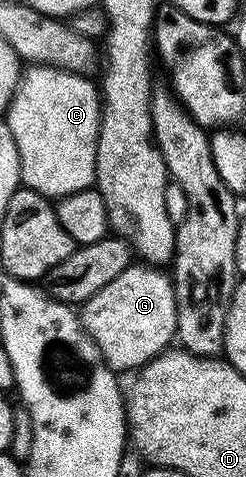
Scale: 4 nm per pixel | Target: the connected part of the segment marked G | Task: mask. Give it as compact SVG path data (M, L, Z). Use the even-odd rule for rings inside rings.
M131 265L115 277L108 285L103 285L95 297L91 297L79 311L79 318L85 327L85 331L95 341L103 361L115 373L121 371L136 372L138 369L151 362L156 355L162 355L174 342L177 334L177 298L173 288L172 278L165 275L160 266L157 265Z

